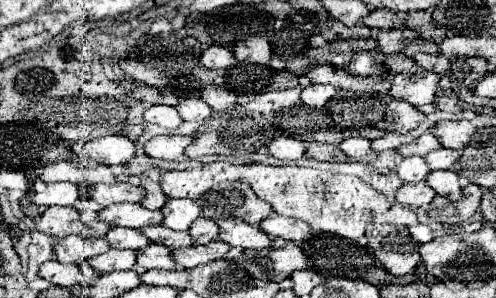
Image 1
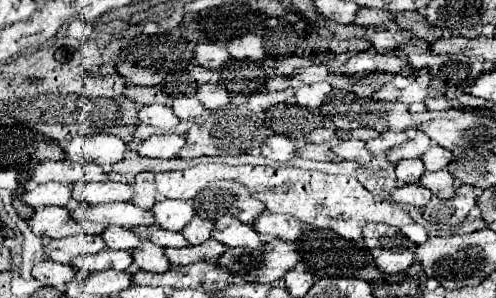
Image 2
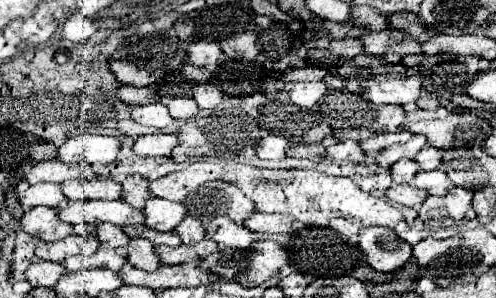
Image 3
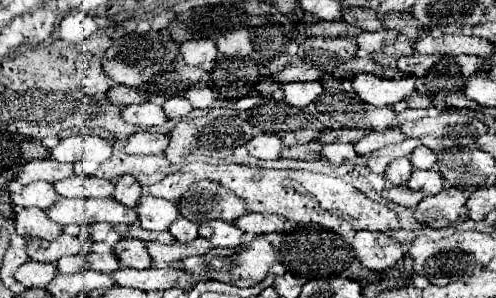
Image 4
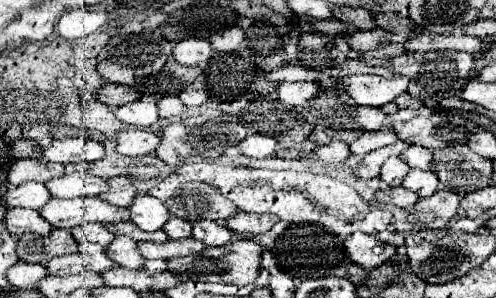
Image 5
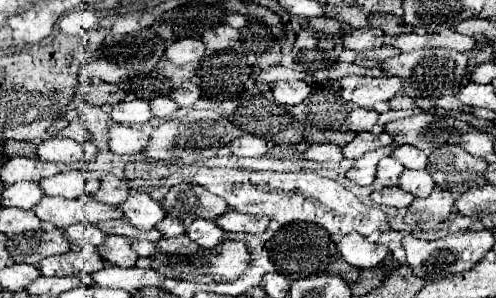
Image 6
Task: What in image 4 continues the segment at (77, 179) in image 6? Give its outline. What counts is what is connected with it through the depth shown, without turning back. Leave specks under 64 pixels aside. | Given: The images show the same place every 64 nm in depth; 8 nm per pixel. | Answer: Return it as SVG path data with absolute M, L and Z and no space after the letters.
M74 174L70 178L64 178L60 182L54 182L54 190L62 198L112 198L114 184L96 176L86 174Z

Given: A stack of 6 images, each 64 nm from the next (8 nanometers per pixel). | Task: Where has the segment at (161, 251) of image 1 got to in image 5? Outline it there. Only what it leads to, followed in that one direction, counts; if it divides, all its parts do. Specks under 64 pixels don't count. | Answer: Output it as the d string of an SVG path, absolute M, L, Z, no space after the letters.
M116 236L112 244L108 244L106 254L114 264L124 266L124 268L138 270L144 264L144 258L138 254L138 246L134 244L130 236Z

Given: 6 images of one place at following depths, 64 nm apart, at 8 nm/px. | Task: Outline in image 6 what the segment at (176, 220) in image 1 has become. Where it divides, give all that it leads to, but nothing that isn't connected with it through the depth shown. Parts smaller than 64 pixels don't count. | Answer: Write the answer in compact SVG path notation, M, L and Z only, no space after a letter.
M132 192L118 208L124 212L124 218L140 230L152 230L156 222L166 216L160 202L152 200L144 192Z

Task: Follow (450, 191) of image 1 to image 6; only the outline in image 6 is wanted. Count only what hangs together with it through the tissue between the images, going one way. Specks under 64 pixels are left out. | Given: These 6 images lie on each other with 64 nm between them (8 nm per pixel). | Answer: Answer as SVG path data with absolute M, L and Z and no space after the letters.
M404 170L400 174L400 184L398 186L402 190L418 196L418 198L426 198L426 196L430 196L430 192L436 184L426 170Z

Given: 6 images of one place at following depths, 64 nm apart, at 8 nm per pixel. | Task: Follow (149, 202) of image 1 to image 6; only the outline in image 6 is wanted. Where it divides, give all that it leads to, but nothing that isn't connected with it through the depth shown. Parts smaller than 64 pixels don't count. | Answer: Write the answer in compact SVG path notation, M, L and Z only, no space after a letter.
M114 174L102 176L100 186L102 186L102 188L98 188L98 190L92 194L92 198L100 200L100 202L108 202L108 204L116 206L120 200L128 198L128 186L126 186L126 182L120 180L120 178L116 178Z

